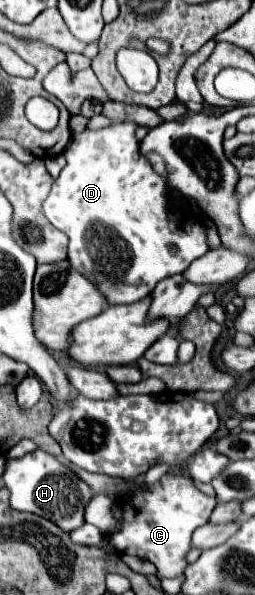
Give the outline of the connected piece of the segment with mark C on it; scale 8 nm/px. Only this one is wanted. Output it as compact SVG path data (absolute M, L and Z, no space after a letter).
M165 474L155 486L149 486L147 492L137 492L129 498L129 508L123 508L123 528L115 534L107 534L105 540L121 554L139 556L157 566L159 578L181 576L187 562L185 554L191 550L191 534L209 522L209 516L215 508L211 496L199 492L189 478Z

